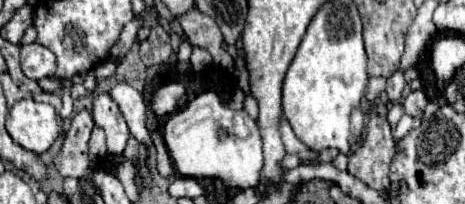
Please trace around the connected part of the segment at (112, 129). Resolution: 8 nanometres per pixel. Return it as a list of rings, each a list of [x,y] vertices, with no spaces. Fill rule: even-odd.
[[[96,94],[92,100],[92,106],[90,106],[90,114],[94,118],[94,124],[106,132],[108,152],[122,154],[126,140],[130,136],[130,130],[124,122],[120,108],[110,98],[110,94]]]

